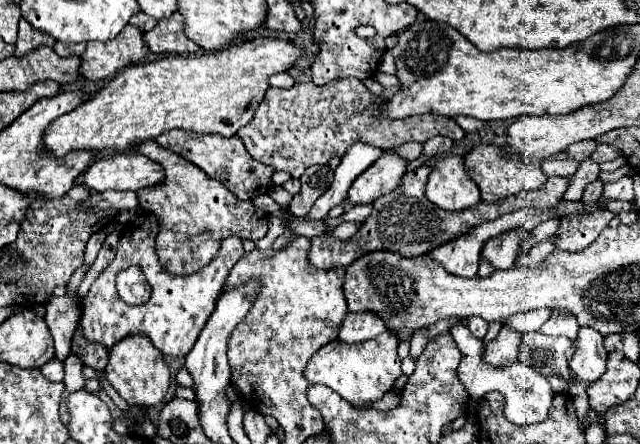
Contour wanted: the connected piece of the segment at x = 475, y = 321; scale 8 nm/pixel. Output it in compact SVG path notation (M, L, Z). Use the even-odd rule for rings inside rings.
M470 317L468 319L468 329L472 331L474 337L484 339L484 335L488 333L488 323L484 319L480 319L480 317Z

